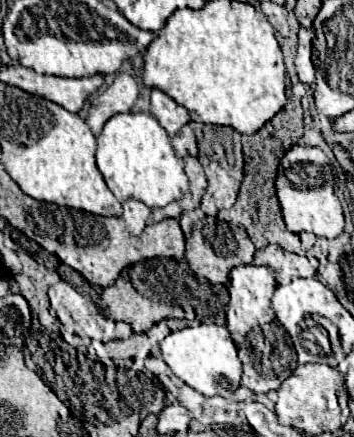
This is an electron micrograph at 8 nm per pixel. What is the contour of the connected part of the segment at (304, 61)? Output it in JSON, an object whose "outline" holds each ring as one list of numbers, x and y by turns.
{"outline":[[299,29,299,47,295,55,295,69,299,75,299,81,303,85,313,85,315,83,315,67,312,63,312,41,315,37,311,29]]}

